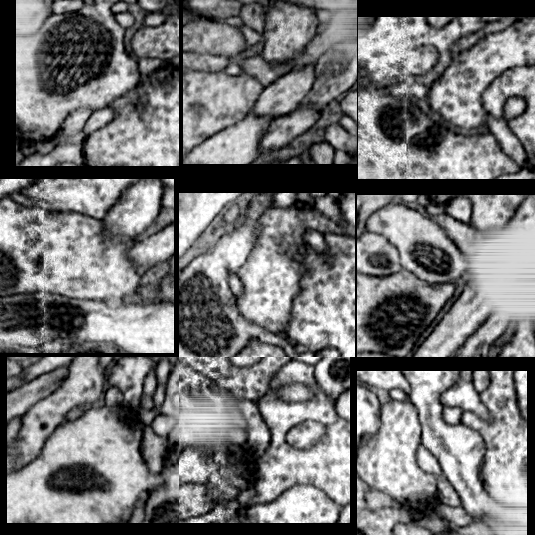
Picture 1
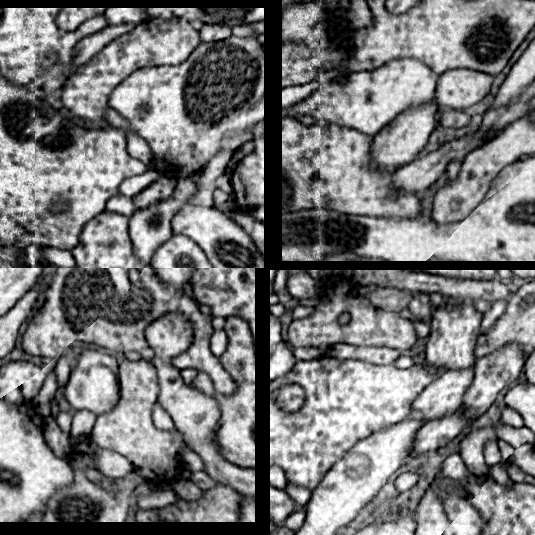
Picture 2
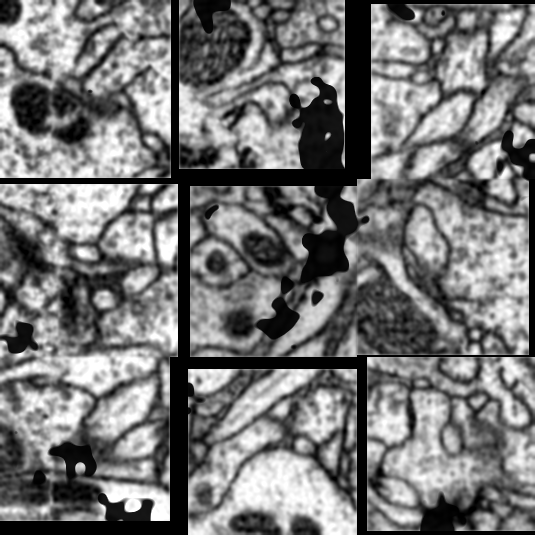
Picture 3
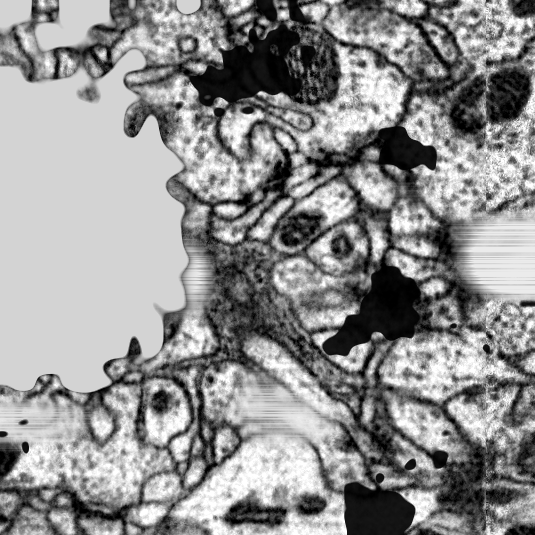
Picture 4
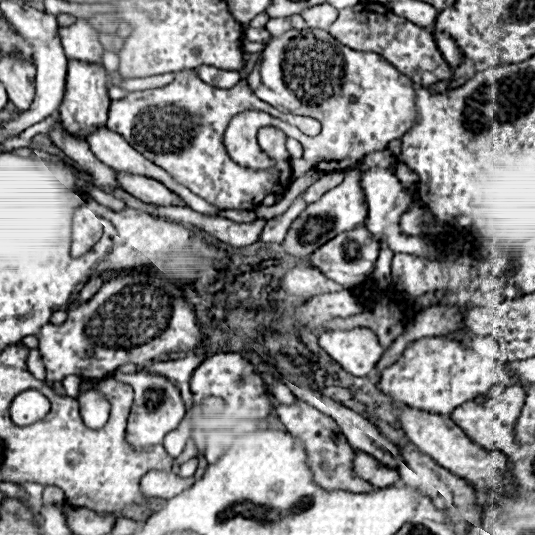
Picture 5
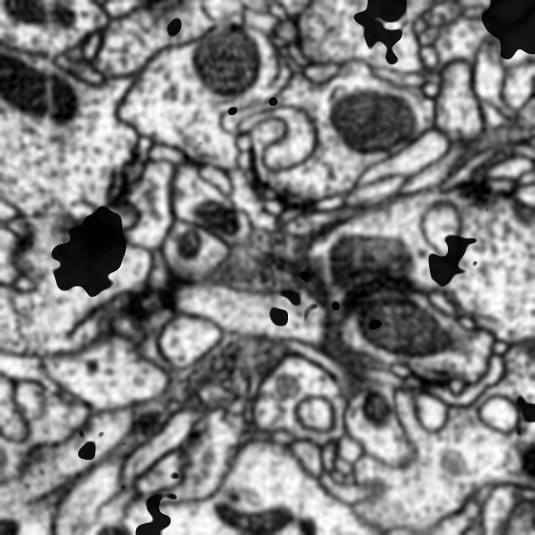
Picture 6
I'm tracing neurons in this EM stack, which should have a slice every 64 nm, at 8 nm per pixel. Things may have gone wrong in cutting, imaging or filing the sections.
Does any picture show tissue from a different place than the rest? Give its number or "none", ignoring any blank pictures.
none

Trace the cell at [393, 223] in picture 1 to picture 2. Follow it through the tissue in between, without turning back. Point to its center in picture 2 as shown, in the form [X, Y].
[232, 254]

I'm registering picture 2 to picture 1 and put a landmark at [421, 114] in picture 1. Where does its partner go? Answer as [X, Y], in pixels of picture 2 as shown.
[50, 114]

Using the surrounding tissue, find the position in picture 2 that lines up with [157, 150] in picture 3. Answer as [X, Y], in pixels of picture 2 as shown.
[141, 158]

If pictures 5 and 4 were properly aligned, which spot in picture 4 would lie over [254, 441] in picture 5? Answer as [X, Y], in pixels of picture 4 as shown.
[261, 447]

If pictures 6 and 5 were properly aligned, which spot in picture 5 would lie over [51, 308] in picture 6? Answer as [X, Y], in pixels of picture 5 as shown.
[490, 314]

